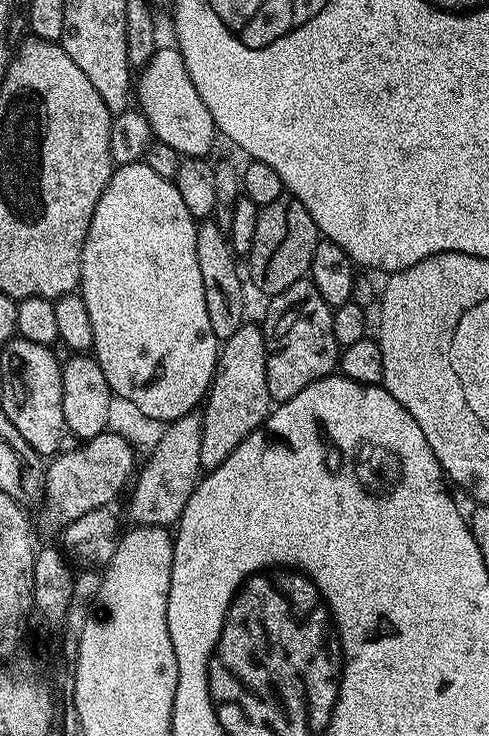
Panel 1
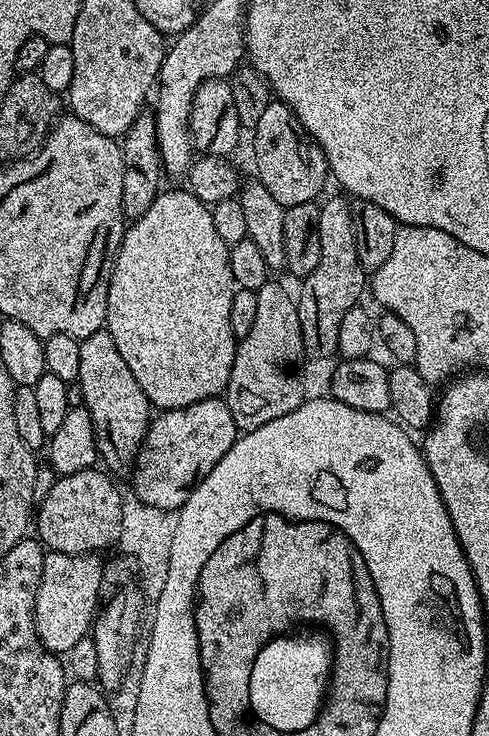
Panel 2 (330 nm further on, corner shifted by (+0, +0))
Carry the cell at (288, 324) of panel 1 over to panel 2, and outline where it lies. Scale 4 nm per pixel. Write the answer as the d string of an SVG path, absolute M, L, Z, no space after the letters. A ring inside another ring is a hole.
M340 196L320 204L318 246L322 246L322 254L318 258L318 266L314 266L310 275L303 277L300 296L298 292L296 309L302 322L304 355L311 359L313 356L316 360L337 355L338 326L342 326L342 317L346 310L357 307L359 300L356 299L366 292L366 273L358 262L358 246L354 242L352 210L349 201Z

